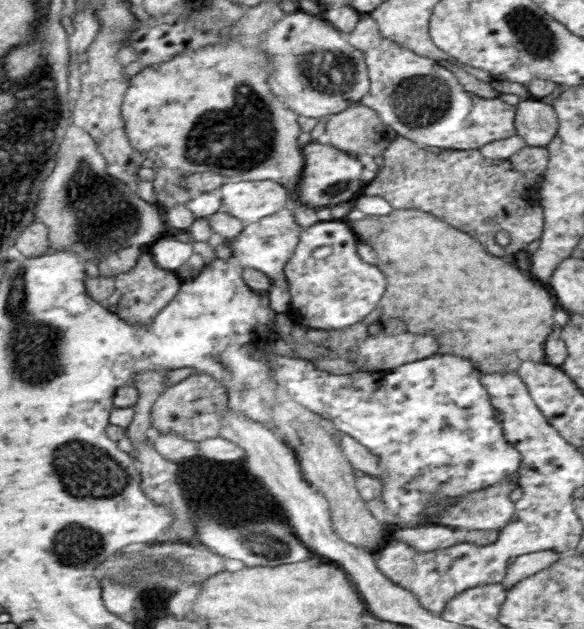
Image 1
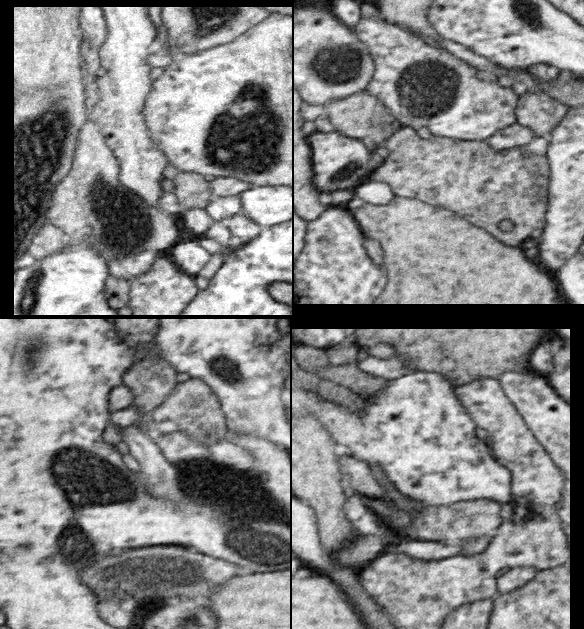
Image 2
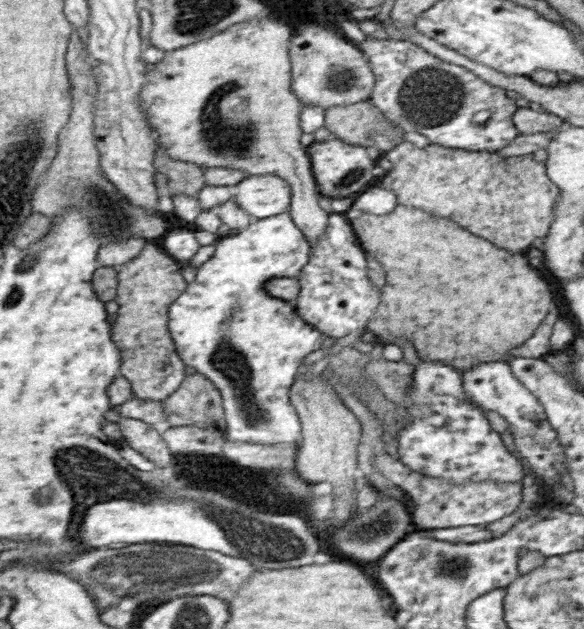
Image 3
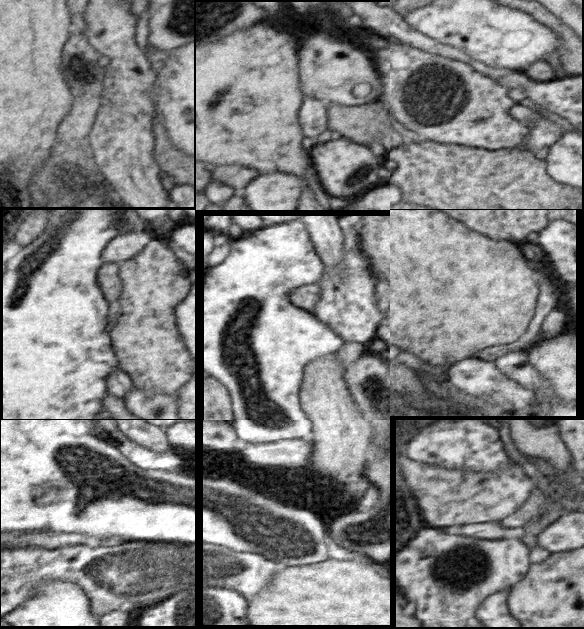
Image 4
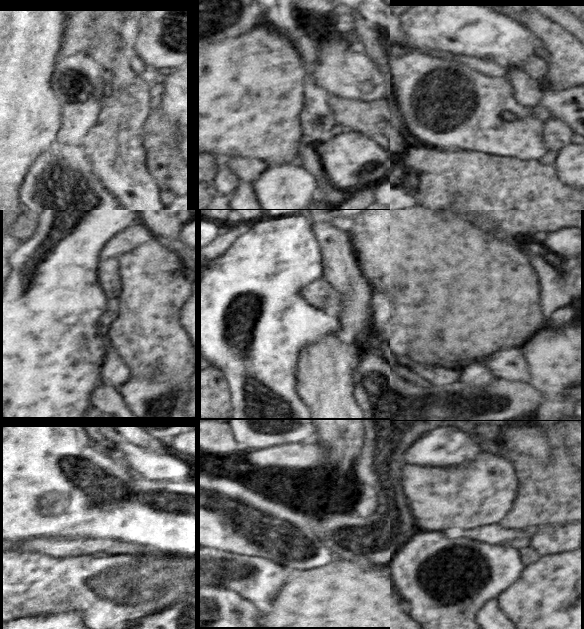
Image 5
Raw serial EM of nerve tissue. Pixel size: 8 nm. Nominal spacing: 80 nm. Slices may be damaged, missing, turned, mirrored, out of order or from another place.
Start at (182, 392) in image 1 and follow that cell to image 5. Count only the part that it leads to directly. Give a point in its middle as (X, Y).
(213, 402)

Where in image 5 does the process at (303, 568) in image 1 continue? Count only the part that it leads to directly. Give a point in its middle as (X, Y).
(340, 612)

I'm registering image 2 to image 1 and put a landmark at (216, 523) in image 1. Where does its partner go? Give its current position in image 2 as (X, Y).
(213, 527)

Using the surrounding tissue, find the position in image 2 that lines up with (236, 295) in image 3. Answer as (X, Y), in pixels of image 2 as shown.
(250, 302)

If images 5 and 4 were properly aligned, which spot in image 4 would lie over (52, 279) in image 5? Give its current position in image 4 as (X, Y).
(52, 280)

